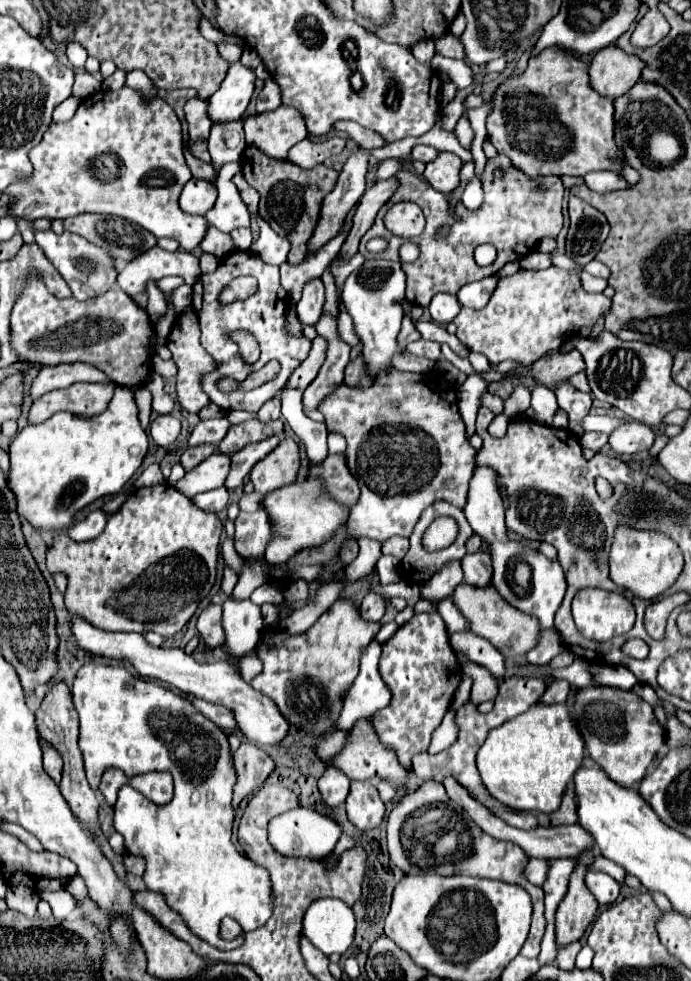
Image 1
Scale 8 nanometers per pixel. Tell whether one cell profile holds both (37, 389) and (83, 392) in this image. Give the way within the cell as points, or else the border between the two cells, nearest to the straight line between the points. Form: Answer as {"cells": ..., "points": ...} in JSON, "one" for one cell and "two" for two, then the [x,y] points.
{"cells":"two","points":[[34,401],[40,398],[40,396],[52,392],[52,390],[69,388],[72,384],[76,384],[76,382],[104,383],[115,387]]}

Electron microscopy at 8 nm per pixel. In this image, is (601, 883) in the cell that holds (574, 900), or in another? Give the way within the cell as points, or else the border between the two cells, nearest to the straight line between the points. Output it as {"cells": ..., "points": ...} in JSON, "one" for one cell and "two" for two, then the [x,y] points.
{"cells":"two","points":[[590,870],[586,874],[584,882],[585,885],[588,887],[590,894],[592,894],[592,896],[596,899],[596,902],[599,906]]}

